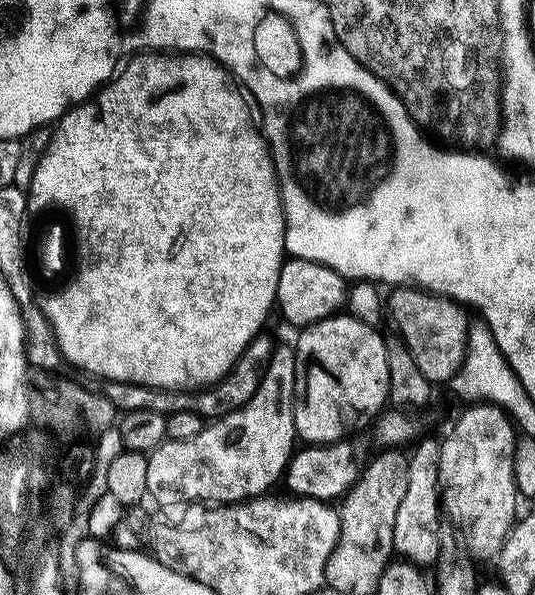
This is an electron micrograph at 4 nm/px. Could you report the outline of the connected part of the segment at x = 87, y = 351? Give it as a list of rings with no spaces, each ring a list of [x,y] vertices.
[[[146,50],[141,54],[131,55],[125,61],[125,64],[113,79],[99,87],[92,98],[74,105],[73,108],[63,114],[61,120],[57,121],[56,127],[50,133],[48,150],[44,150],[44,154],[36,166],[36,174],[32,174],[32,182],[26,192],[27,209],[34,214],[41,214],[53,208],[61,210],[65,215],[72,217],[78,235],[78,271],[75,272],[74,277],[70,279],[66,287],[59,288],[57,292],[43,295],[40,300],[40,307],[44,318],[50,323],[50,329],[54,332],[54,341],[58,344],[58,349],[62,352],[62,359],[67,365],[75,364],[76,367],[83,368],[84,371],[91,372],[92,375],[98,376],[97,378],[102,380],[115,380],[125,384],[143,384],[146,388],[157,388],[159,390],[194,390],[199,386],[213,386],[223,376],[229,374],[231,368],[244,354],[246,347],[252,342],[252,338],[263,331],[262,323],[269,318],[270,308],[272,312],[278,299],[280,270],[284,263],[284,257],[287,255],[287,250],[286,215],[282,212],[282,189],[278,186],[278,173],[274,171],[274,156],[270,145],[266,143],[265,135],[256,123],[255,117],[254,120],[250,117],[250,108],[246,105],[247,97],[240,91],[239,85],[232,79],[231,73],[219,64],[212,55],[175,54],[170,50]]]

